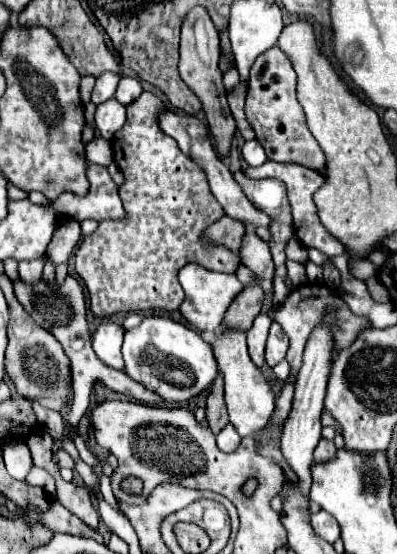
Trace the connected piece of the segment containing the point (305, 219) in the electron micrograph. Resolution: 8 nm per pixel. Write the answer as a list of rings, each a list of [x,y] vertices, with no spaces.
[[[266,161],[260,167],[244,167],[244,173],[250,179],[266,179],[266,177],[274,177],[280,179],[286,189],[288,189],[288,201],[292,207],[292,223],[296,227],[296,239],[304,245],[304,247],[314,247],[318,251],[322,251],[326,257],[336,257],[342,255],[342,247],[338,247],[338,243],[334,243],[334,239],[330,239],[330,235],[326,235],[326,229],[322,227],[322,223],[318,223],[318,215],[316,215],[316,207],[312,201],[314,191],[322,185],[324,175],[318,171],[312,171],[308,167],[296,165],[296,163],[276,163],[276,161]]]

